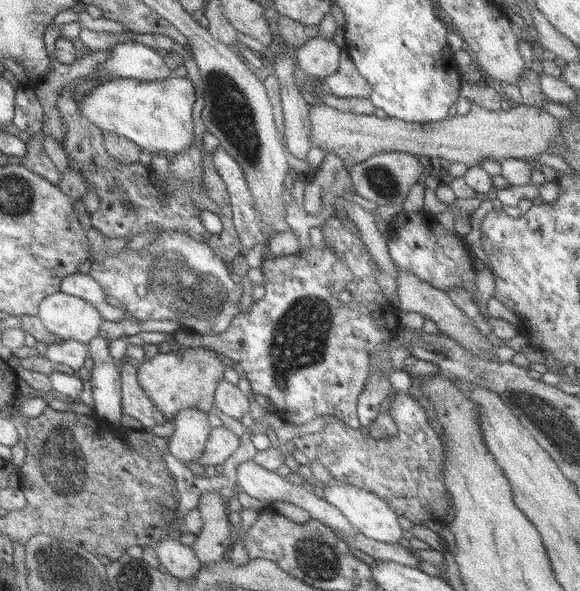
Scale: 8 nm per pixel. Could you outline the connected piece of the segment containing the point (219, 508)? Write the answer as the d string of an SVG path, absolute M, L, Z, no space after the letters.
M203 490L198 498L202 527L189 547L200 560L200 566L210 565L225 558L228 547L233 543L233 527L225 515L225 499L218 492Z

